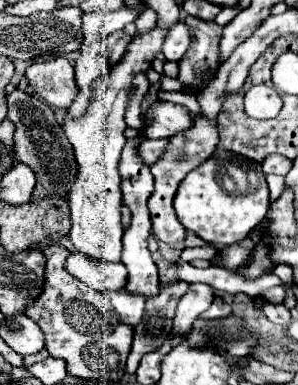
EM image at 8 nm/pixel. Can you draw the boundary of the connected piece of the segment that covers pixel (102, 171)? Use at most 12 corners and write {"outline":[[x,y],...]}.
{"outline":[[135,34],[79,118],[65,118],[77,178],[69,238],[121,262],[125,110],[167,38]]}

